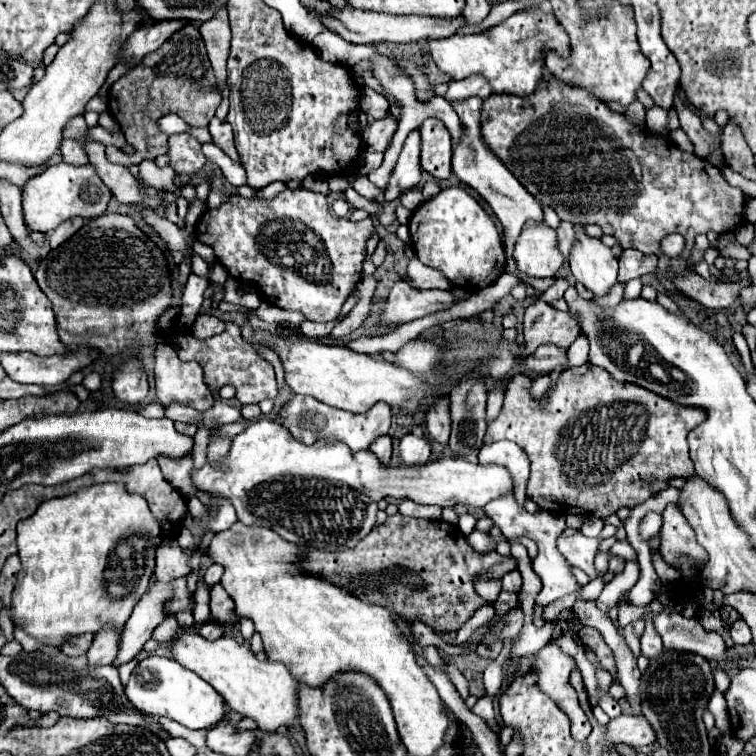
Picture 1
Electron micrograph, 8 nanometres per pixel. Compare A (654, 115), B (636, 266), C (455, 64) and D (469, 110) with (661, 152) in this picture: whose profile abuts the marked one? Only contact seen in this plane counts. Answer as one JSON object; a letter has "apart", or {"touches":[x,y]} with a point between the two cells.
{"A":{"touches":[655,134]},"B":{"touches":[646,254]},"C":{"touches":[518,95]},"D":{"touches":[501,160]}}

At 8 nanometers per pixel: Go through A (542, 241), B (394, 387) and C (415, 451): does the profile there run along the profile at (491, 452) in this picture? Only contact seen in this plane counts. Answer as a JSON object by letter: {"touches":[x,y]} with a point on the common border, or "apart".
{"A":"apart","B":"apart","C":"apart"}

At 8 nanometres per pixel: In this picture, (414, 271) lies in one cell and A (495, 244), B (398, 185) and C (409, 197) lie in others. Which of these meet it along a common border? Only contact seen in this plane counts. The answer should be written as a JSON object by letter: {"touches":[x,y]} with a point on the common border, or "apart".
{"A":{"touches":[436,270]},"B":"apart","C":"apart"}

